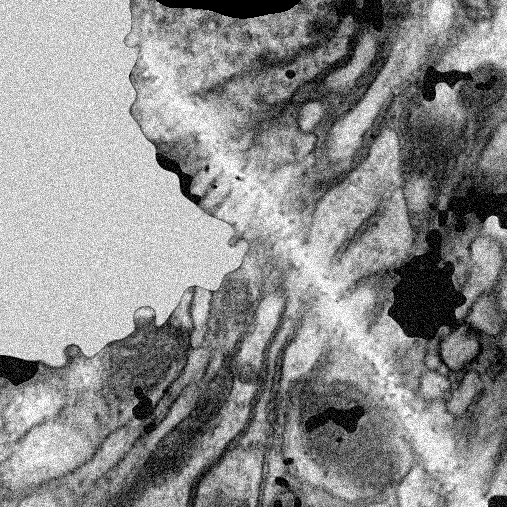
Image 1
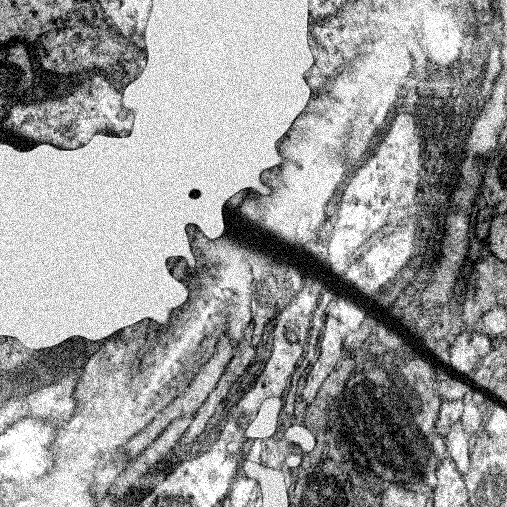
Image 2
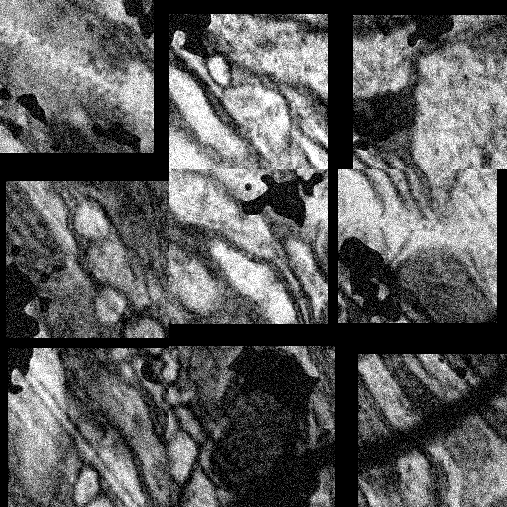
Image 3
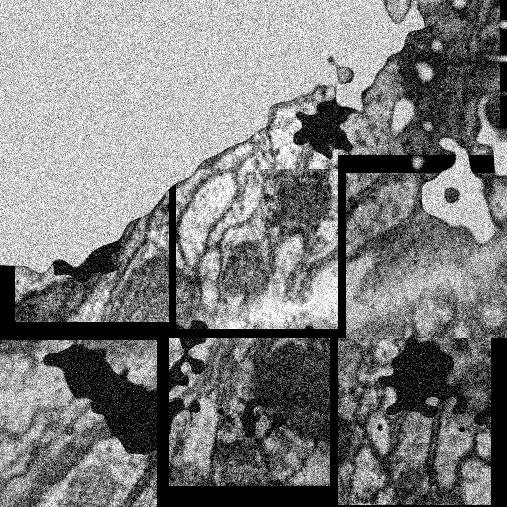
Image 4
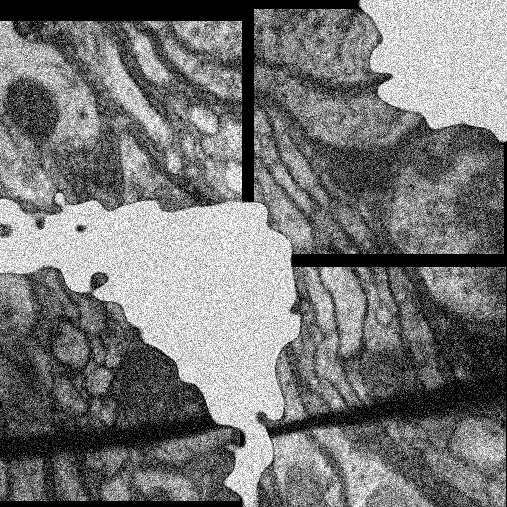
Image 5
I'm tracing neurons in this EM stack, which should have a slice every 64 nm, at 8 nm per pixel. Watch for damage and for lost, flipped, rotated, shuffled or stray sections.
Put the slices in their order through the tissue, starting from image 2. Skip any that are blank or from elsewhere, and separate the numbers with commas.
2, 4, 3, 1, 5

